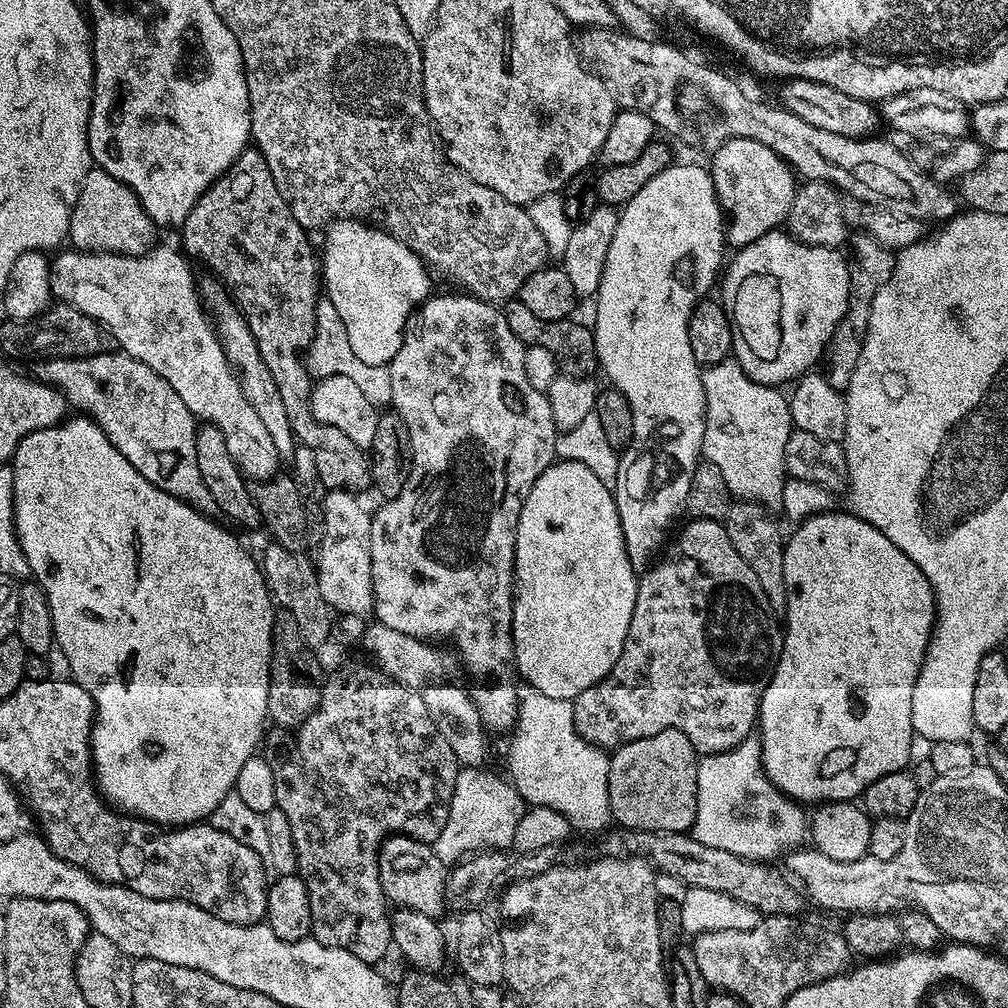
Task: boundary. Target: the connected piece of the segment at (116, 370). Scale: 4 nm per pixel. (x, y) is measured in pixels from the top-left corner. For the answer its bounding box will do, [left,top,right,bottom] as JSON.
[30,350,216,514]

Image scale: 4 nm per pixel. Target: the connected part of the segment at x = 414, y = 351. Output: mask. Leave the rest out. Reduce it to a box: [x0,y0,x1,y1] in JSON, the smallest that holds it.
[370,294,558,734]

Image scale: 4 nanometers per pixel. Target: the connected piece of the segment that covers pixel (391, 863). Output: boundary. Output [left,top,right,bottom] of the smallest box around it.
[380,834,449,918]

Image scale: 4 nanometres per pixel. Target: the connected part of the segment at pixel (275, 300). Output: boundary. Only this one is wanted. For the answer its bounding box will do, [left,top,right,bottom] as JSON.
[182,148,372,493]

